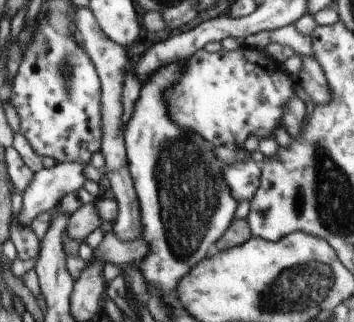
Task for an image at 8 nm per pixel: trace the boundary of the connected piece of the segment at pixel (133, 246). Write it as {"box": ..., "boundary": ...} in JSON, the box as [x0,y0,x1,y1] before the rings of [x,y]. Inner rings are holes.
{"box":[89,232,149,266],"boundary":[[[112,232],[103,234],[103,238],[97,248],[92,252],[89,261],[97,259],[102,264],[112,262],[118,266],[127,266],[129,263],[139,263],[148,253],[149,247],[145,239],[121,242]]]}

